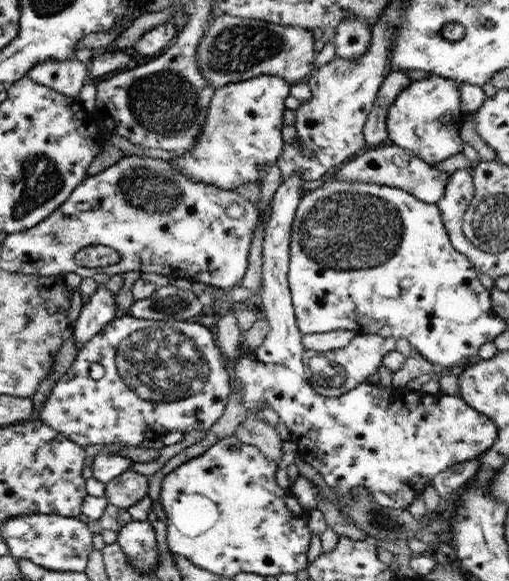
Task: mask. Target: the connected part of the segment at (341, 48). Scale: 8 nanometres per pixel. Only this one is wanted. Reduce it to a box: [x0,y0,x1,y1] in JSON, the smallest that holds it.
[335,19,372,61]

